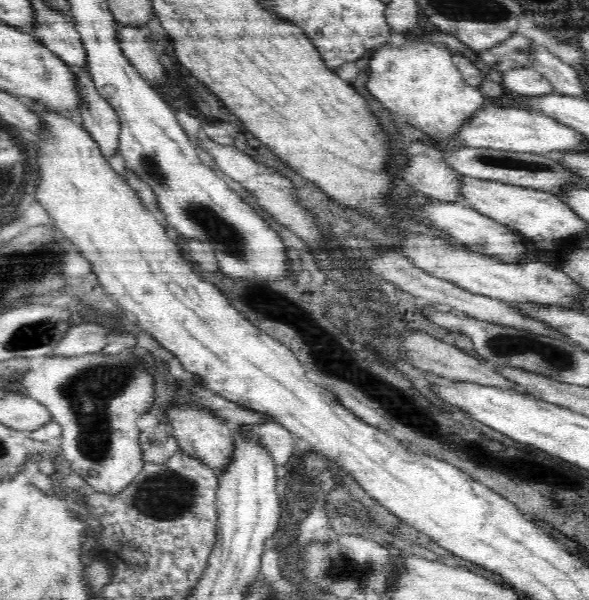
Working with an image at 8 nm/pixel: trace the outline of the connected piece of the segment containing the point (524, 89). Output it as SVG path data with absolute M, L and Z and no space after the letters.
M514 67L502 76L502 85L514 94L542 97L554 93L554 86L532 67Z

